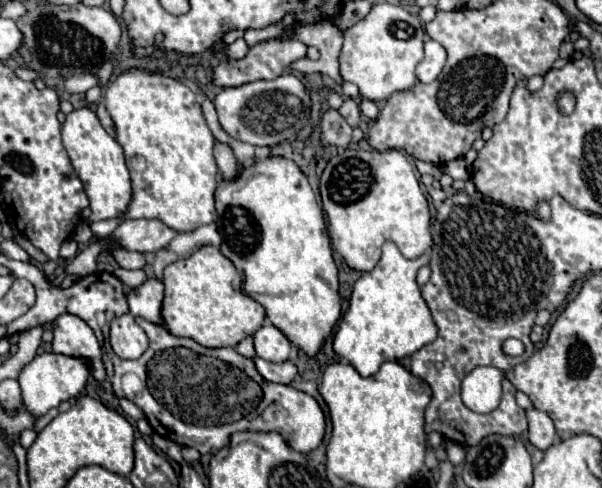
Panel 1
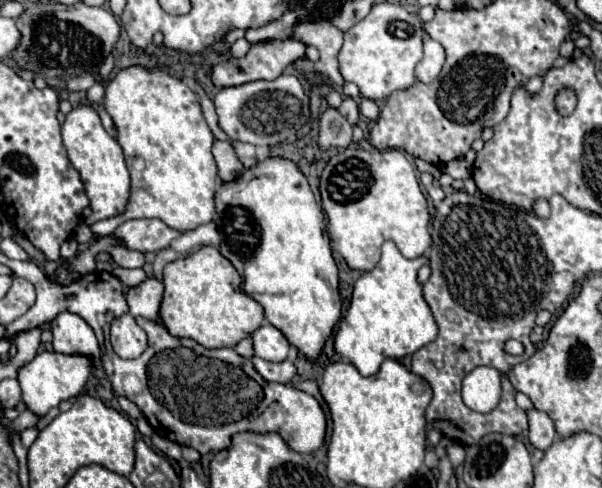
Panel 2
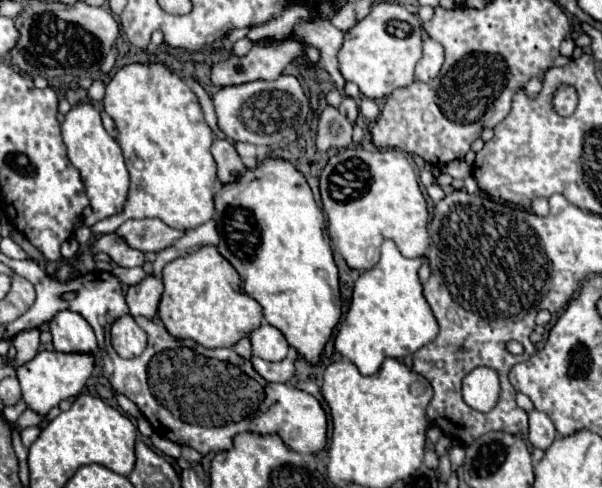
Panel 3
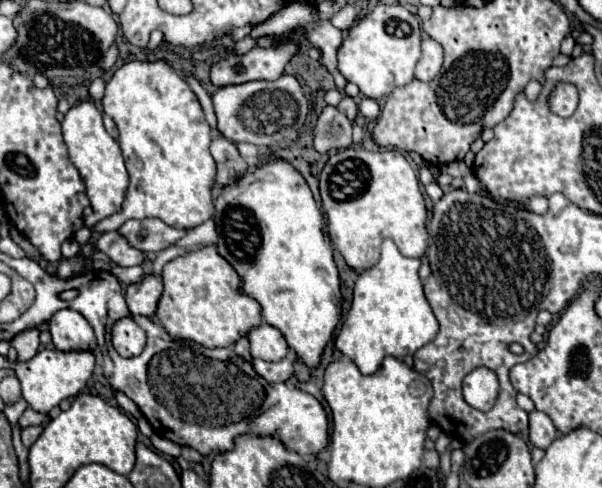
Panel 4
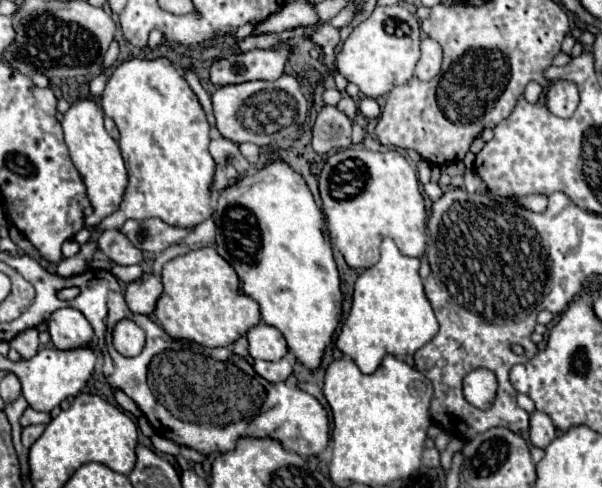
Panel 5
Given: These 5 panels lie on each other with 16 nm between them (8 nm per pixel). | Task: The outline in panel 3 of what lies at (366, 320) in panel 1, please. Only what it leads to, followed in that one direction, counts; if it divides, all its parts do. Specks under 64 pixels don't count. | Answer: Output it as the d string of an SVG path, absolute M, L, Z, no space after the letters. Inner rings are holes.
M386 240L382 244L380 262L356 280L352 304L340 324L334 348L348 358L362 376L376 374L384 358L404 358L436 338L438 324L422 294L418 280L420 266L420 258L404 258L396 244Z

